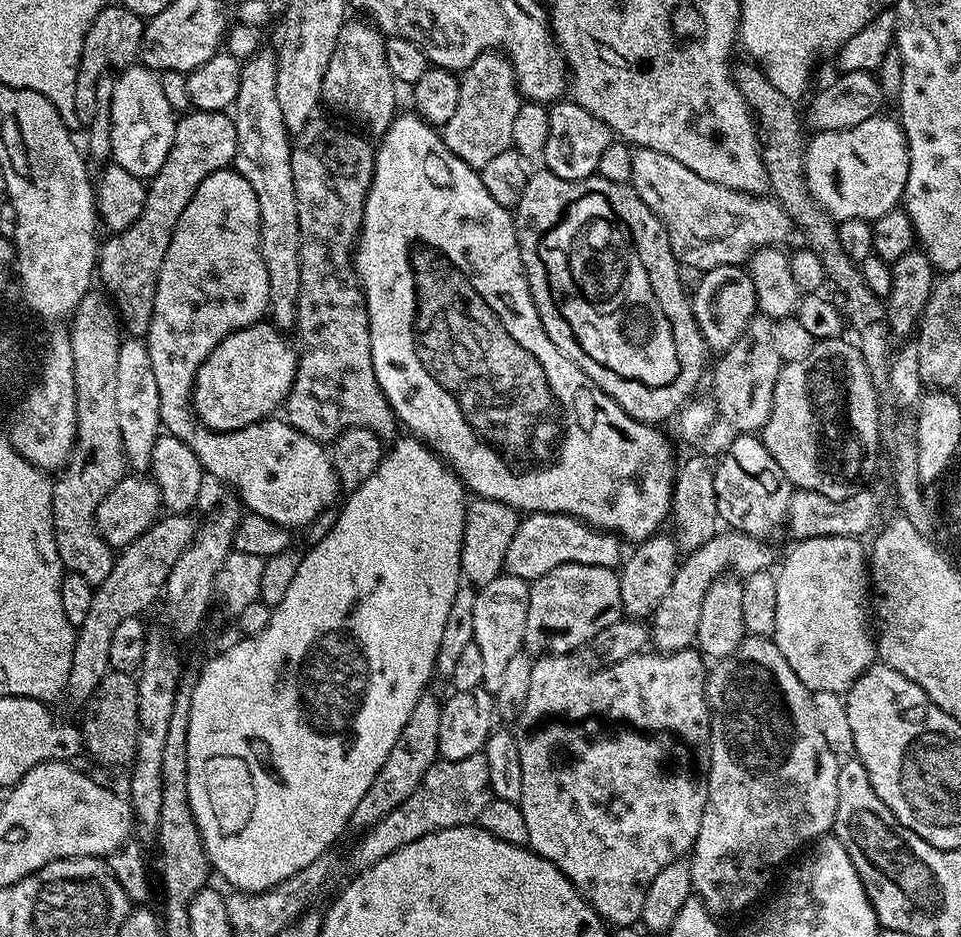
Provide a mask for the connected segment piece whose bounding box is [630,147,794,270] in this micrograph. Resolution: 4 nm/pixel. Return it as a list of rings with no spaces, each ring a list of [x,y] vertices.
[[[637,147],[633,151],[632,161],[634,170],[630,185],[664,224],[673,254],[681,265],[689,264],[692,268],[700,268],[699,270],[727,264],[743,265],[756,249],[783,245],[788,231],[793,231],[792,220],[784,213],[780,201],[771,195],[757,196],[739,192],[738,189],[718,186],[718,182],[706,182],[706,178],[698,178],[694,170],[682,166],[682,162],[670,158],[670,154],[662,154],[650,148]]]

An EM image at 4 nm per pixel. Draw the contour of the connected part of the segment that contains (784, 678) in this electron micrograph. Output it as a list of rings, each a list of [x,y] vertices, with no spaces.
[[[745,635],[744,640],[734,650],[734,654],[725,656],[722,660],[717,660],[711,665],[708,672],[706,690],[708,695],[708,708],[712,711],[712,733],[708,735],[706,751],[708,751],[708,776],[706,775],[706,787],[708,797],[706,798],[706,810],[702,814],[702,826],[698,826],[698,838],[692,845],[690,853],[690,863],[692,866],[692,887],[695,895],[714,914],[720,912],[740,912],[743,908],[753,907],[757,903],[754,898],[754,872],[762,872],[762,880],[766,881],[768,873],[768,860],[774,862],[775,868],[779,869],[786,864],[786,860],[795,854],[800,847],[811,845],[820,839],[821,836],[832,832],[834,814],[838,810],[838,756],[832,753],[832,748],[828,745],[828,736],[824,733],[824,728],[820,725],[820,716],[816,713],[816,704],[813,693],[790,670],[790,662],[782,658],[782,650],[778,650],[775,639],[767,636]]]

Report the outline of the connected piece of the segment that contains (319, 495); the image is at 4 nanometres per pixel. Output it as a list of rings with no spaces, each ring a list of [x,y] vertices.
[[[231,167],[222,168],[198,186],[186,210],[182,210],[182,218],[178,218],[178,226],[172,232],[172,241],[162,262],[154,294],[154,314],[146,343],[150,350],[150,362],[154,366],[154,379],[158,381],[160,422],[167,435],[186,442],[186,446],[194,450],[198,462],[211,479],[213,476],[216,480],[225,480],[238,490],[243,487],[244,482],[240,478],[248,466],[246,486],[252,491],[252,505],[247,511],[260,514],[289,530],[300,530],[318,518],[320,512],[337,503],[335,500],[340,485],[327,447],[277,418],[262,420],[233,432],[215,432],[200,423],[190,403],[192,383],[202,362],[232,332],[259,324],[265,319],[269,311],[269,294],[266,263],[262,260],[260,249],[258,198],[242,174]]]

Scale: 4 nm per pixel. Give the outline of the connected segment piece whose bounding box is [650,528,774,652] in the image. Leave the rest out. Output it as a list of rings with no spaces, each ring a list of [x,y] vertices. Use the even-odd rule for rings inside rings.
[[[728,528],[717,531],[708,542],[687,553],[677,565],[670,588],[666,590],[665,597],[651,617],[651,645],[659,652],[677,652],[691,647],[696,640],[703,599],[712,582],[729,569],[729,564],[733,564],[739,571],[734,570],[742,576],[769,569],[774,558],[770,545],[767,541],[760,541],[754,536]]]

